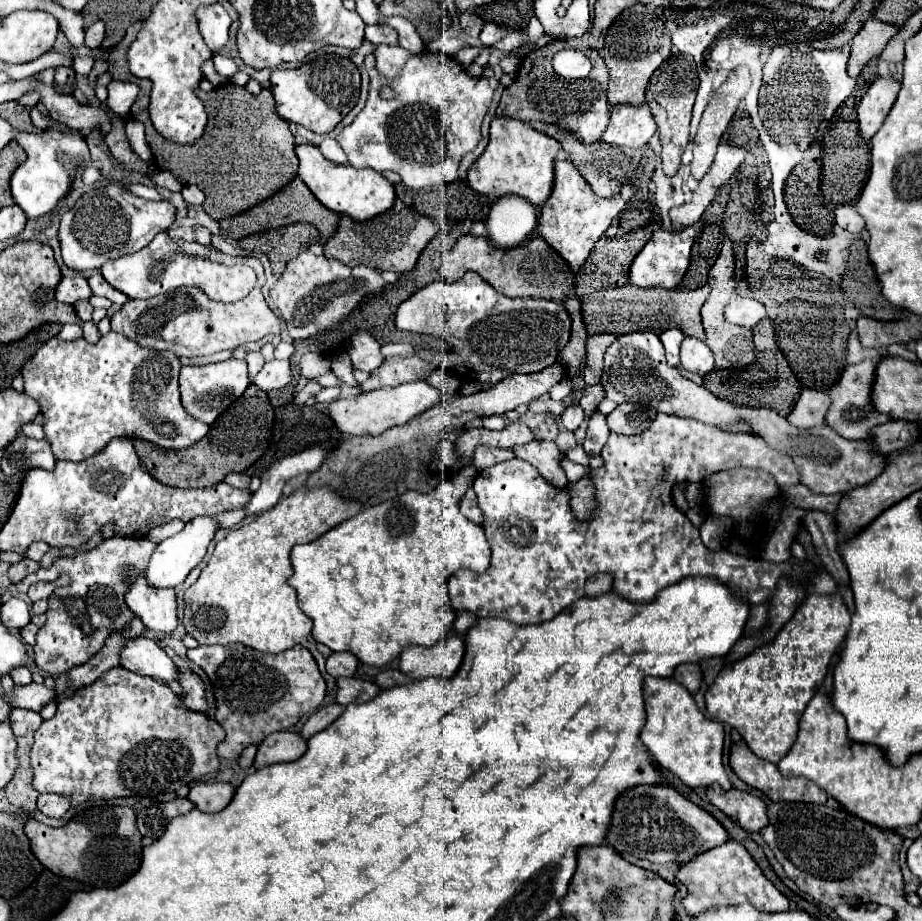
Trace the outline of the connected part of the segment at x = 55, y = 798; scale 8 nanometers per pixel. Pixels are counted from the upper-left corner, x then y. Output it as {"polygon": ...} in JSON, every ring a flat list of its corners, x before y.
{"polygon":[[40,794,38,798,38,810,50,818,62,818,68,808,70,798,64,798,60,794]]}

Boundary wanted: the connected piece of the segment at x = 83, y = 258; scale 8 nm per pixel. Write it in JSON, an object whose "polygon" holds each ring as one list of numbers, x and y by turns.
{"polygon":[[112,182,104,188,82,194,76,204,60,218,58,240,62,258,72,270,98,270,108,260,138,252,148,246,158,232,164,232,174,222,174,206,168,202,150,202,128,192,122,182]]}

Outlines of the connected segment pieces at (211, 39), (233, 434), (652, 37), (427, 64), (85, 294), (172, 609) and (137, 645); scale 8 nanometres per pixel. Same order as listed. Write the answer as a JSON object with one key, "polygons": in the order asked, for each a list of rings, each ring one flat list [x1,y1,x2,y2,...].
{"polygons":[[[218,2,212,6,202,6,200,10,196,10,196,20,198,20,200,34,212,52,226,46,228,28,230,28,232,18]],[[250,384,246,392,216,418,208,434,192,448,164,450,144,440,134,440,134,448,144,470,158,482,176,488,206,488,222,482,230,472,244,472,248,466,252,466,268,448,272,424,274,410,266,392]],[[636,2,634,6,628,6,616,22,612,22,606,42,604,42,604,62,610,72,608,82,608,102,612,106,616,104,640,105,644,102,644,88,646,82,652,78,650,74,660,66,660,62,668,62,668,44,672,42,674,30,664,28,662,10,666,6,656,4,644,4]],[[428,50,408,58,400,78,394,82,398,96,386,100,380,96,382,80,374,66,374,54,366,56,366,70,370,74,368,102,354,122,336,136,348,162,356,168,398,172,402,182,414,190,454,182,462,156,474,150,480,140,480,122,498,80,494,76,472,78,456,58]],[[78,272,62,278,56,288,56,300,66,304,74,304,76,300,88,300,90,296,92,296,92,290,88,286,88,280]],[[144,574,128,576,128,608,138,614,146,628,156,630,158,634,172,632,176,628,176,594,174,588,152,590]],[[144,636,126,640,120,652,120,666,140,676,152,676,160,682,176,680,174,662,154,640,148,640]]]}

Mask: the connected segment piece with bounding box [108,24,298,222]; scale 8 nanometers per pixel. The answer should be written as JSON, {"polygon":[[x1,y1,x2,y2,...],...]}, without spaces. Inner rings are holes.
{"polygon":[[132,24,124,36,124,40,108,54,112,62,110,74,116,80,128,80,140,86,140,94,132,104,130,116,144,124,146,128,146,142,154,154,154,164,158,168,166,168,172,176,184,184,196,184,206,200,202,204,204,212,214,218,216,222,242,214,252,206,260,204,262,200,276,194,284,188,298,172,298,158,294,154,294,134,288,130,288,122,276,114,274,98,270,90,262,90,258,96,248,94,242,86,222,84,216,86,212,92,196,90,196,96,204,102,208,124,204,134,192,146,180,146,176,142,168,142,164,136,156,132,148,114,150,102,150,82,136,78,128,68,126,52,134,42,136,34,140,32,142,24],[164,158,164,160,162,160],[164,162,164,166,162,166]]}

